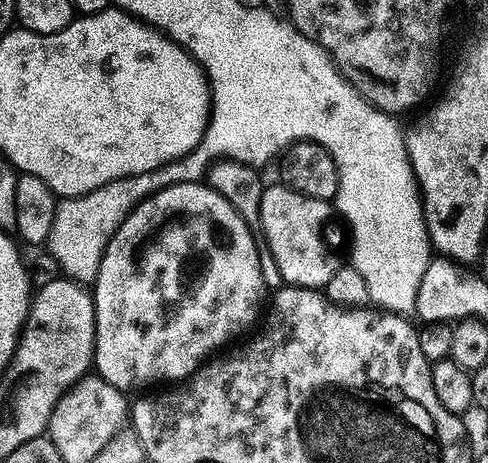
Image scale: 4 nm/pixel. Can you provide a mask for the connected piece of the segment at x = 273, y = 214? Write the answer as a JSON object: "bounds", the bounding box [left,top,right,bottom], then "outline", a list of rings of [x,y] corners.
{"bounds":[260,185,334,289],"outline":[[[283,185],[265,186],[260,204],[260,227],[266,233],[270,253],[274,253],[285,284],[322,289],[330,281],[334,263],[328,260],[328,247],[324,244],[324,222],[333,211],[329,201],[304,196]]]}

